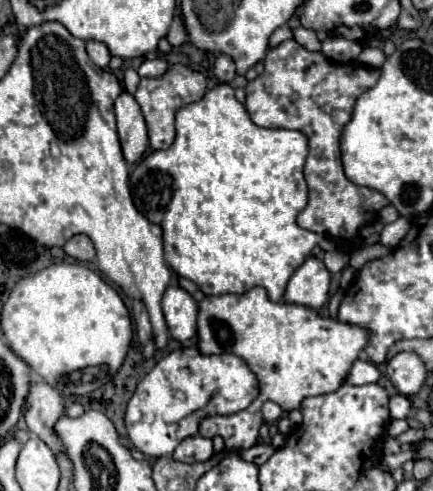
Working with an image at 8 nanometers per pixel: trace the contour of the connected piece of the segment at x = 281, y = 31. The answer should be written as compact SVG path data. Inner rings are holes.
M282 26L278 28L271 35L269 39L270 49L275 48L278 44L282 43L284 40L292 38L292 30L288 26Z

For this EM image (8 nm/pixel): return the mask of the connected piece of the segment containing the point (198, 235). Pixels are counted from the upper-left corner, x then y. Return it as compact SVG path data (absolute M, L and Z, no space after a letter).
M218 84L212 90L208 90L204 94L202 100L192 102L184 108L178 110L176 114L176 140L168 150L156 150L152 154L148 154L130 174L132 182L130 182L130 192L132 192L132 200L136 210L146 216L150 222L160 224L164 230L164 258L166 262L174 268L174 272L178 276L190 278L204 294L242 294L254 286L262 286L268 292L268 298L272 302L280 302L286 290L286 284L290 280L290 276L294 274L294 270L304 264L304 260L310 256L312 248L318 244L318 236L310 230L304 230L296 224L296 216L304 210L306 202L308 202L308 188L304 182L304 162L308 156L308 142L306 136L298 130L284 130L284 128L260 128L254 126L254 122L250 120L246 108L236 100L234 96L234 88L228 84Z

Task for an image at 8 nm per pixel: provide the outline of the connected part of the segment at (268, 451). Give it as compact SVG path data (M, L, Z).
M258 444L258 446L254 446L254 448L240 450L240 454L244 456L244 460L262 466L262 464L274 454L274 448L272 448L272 446L266 446L266 444Z

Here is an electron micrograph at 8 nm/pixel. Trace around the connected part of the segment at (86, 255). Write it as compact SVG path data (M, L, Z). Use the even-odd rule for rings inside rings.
M78 234L78 236L72 236L66 244L64 244L64 252L76 260L82 260L82 262L90 262L96 258L96 250L94 250L94 244L88 236L84 234Z

